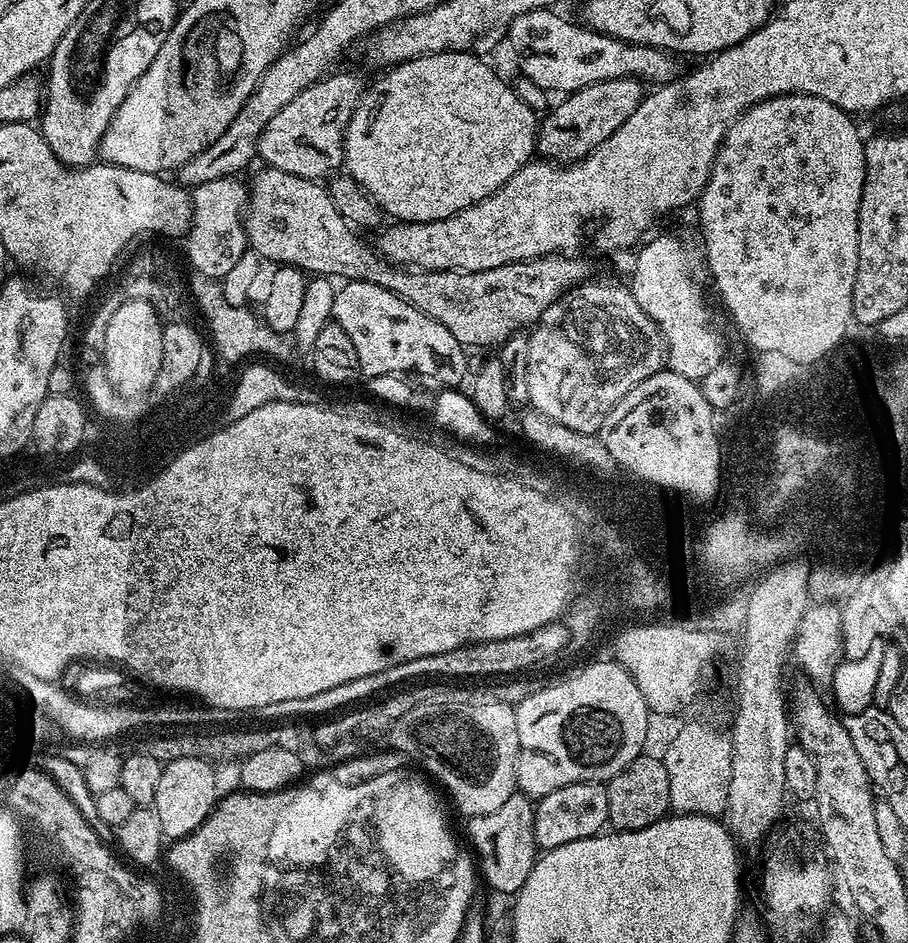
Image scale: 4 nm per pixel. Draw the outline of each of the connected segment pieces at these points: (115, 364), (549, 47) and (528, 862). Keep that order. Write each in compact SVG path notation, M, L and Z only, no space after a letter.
M129 300L112 315L106 329L102 363L115 392L122 395L144 394L156 381L162 366L162 320L144 300Z
M552 8L530 10L518 18L508 31L507 43L512 44L512 52L517 56L516 64L526 78L530 78L549 94L573 92L579 94L598 86L604 80L635 76L652 86L669 84L677 79L677 57L660 48L628 44L615 40L601 32L594 32L579 23L571 24L564 16L559 16Z
M517 791L506 803L498 806L491 814L471 817L468 823L468 836L476 847L475 859L478 861L478 872L496 892L515 894L530 878L530 870L538 859L536 834L534 832L534 800L531 796Z

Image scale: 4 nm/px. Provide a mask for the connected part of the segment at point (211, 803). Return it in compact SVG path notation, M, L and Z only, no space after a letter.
M191 756L167 761L161 767L158 778L158 790L154 790L151 807L156 813L165 841L180 840L188 836L211 814L216 805L216 772L203 756Z

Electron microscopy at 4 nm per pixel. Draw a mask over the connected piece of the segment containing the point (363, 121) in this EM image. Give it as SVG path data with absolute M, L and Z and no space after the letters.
M443 52L442 54L430 54L429 56L419 56L413 60L406 60L403 64L398 64L387 69L388 72L385 76L380 76L376 81L369 83L364 89L364 95L360 97L360 104L354 110L354 114L350 118L350 122L346 128L346 134L344 135L344 162L343 167L346 169L347 175L350 175L364 188L364 191L368 193L373 203L380 208L380 211L389 216L396 222L407 222L409 224L421 224L422 222L434 222L435 220L441 220L442 218L450 218L454 214L458 214L462 210L466 210L466 206L474 206L478 202L482 202L482 198L486 198L490 194L497 192L508 179L510 179L517 170L522 167L523 164L529 163L533 159L536 152L536 134L538 131L538 116L533 112L530 106L522 102L522 99L518 98L518 94L515 93L513 85L507 80L504 81L494 69L488 64L483 64L479 55L471 52Z

